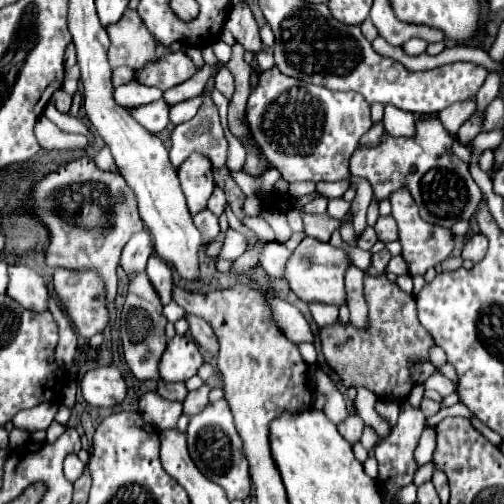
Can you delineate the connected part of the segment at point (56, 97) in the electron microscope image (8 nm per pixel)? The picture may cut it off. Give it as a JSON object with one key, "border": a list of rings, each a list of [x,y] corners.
{"border":[[[57,90],[51,96],[51,102],[57,106],[57,110],[63,110],[63,112],[69,112],[69,108],[71,108],[71,96],[65,90]]]}

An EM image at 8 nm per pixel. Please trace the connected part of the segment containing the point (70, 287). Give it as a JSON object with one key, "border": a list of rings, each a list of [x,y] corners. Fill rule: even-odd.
{"border":[[[57,268],[53,280],[55,280],[55,292],[59,296],[59,302],[65,308],[67,316],[71,318],[71,322],[81,338],[91,338],[93,334],[103,332],[107,328],[107,324],[109,324],[109,310],[105,304],[107,292],[105,292],[105,282],[95,268],[83,268],[83,270]]]}

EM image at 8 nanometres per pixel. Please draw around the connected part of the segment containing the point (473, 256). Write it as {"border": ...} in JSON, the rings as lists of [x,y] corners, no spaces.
{"border":[[[473,232],[469,236],[469,240],[463,246],[463,260],[473,260],[479,262],[487,252],[487,236],[483,236],[481,232]]]}

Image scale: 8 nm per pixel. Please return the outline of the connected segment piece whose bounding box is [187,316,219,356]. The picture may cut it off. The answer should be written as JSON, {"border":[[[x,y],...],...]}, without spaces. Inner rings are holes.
{"border":[[[187,316],[187,320],[189,320],[189,330],[191,330],[193,340],[195,340],[205,352],[209,352],[211,356],[217,356],[219,344],[217,344],[217,338],[213,336],[213,328],[211,328],[205,320],[201,320],[201,318],[197,318],[197,316]]]}

